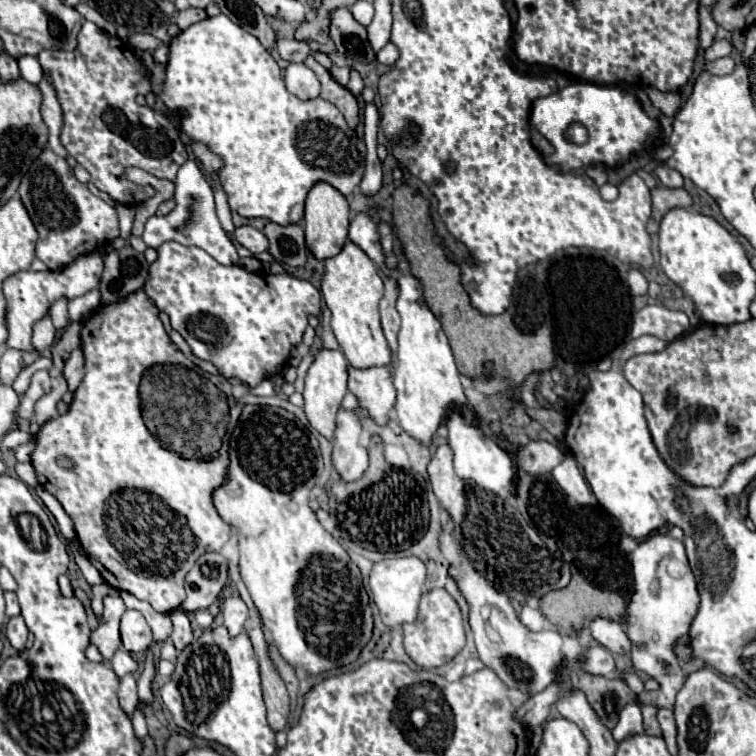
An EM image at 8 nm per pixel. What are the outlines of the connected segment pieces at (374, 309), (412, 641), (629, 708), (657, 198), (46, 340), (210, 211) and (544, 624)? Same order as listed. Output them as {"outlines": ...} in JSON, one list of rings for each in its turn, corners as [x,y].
{"outlines":[[[[347,242],[343,250],[325,260],[325,274],[321,280],[321,294],[327,308],[333,314],[331,328],[339,340],[341,352],[345,354],[347,362],[355,368],[369,368],[369,366],[389,366],[391,352],[387,348],[381,322],[379,322],[379,300],[383,298],[383,280],[377,274],[377,266],[355,246],[355,242]]],[[[445,590],[425,592],[419,604],[419,616],[415,622],[403,626],[405,652],[419,668],[437,668],[453,660],[465,646],[465,630],[461,622],[461,610],[457,602]]],[[[635,700],[635,702],[629,702],[623,710],[621,710],[621,716],[619,716],[619,722],[613,730],[613,738],[619,742],[627,736],[633,736],[633,734],[641,734],[643,732],[643,714],[641,714],[641,704]]],[[[657,186],[651,190],[653,196],[653,218],[659,222],[661,216],[675,208],[675,206],[691,206],[691,196],[687,194],[685,188],[665,188],[665,186]]],[[[47,312],[47,318],[41,318],[33,328],[33,346],[35,350],[43,350],[51,346],[55,340],[55,326],[51,322],[51,314]]],[[[187,160],[175,178],[175,208],[167,214],[167,216],[151,216],[145,224],[145,232],[143,232],[143,240],[147,246],[151,248],[159,248],[163,242],[173,240],[179,242],[183,246],[197,246],[201,250],[205,250],[207,254],[211,254],[219,264],[239,264],[239,254],[237,254],[237,246],[233,244],[233,240],[229,238],[229,234],[221,228],[221,222],[217,218],[217,210],[215,210],[215,198],[213,198],[213,190],[205,180],[205,174],[201,170],[201,164],[197,160]]],[[[529,604],[523,606],[519,618],[521,618],[521,622],[523,622],[529,630],[533,630],[533,632],[539,632],[539,630],[551,628],[551,624],[547,622],[547,618],[543,618],[541,610],[539,610],[539,608],[533,608],[533,606],[529,606]]]]}

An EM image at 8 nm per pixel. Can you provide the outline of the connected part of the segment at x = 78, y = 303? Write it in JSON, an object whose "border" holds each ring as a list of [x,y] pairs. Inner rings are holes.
{"border":[[[97,288],[95,290],[89,290],[87,294],[83,294],[79,298],[73,298],[69,302],[69,318],[71,320],[83,320],[83,316],[89,314],[89,312],[93,312],[99,304],[101,304],[99,290]]]}

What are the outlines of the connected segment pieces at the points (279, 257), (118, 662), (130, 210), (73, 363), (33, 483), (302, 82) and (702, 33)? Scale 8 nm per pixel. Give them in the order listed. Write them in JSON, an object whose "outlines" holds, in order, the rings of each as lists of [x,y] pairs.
{"outlines":[[[[267,224],[263,228],[263,234],[269,240],[269,254],[283,266],[303,266],[307,262],[305,232],[301,224]]],[[[119,648],[111,660],[111,668],[117,678],[123,678],[123,674],[135,674],[139,670],[139,662],[131,656],[131,652]]],[[[119,204],[119,212],[121,212],[121,237],[127,240],[131,235],[132,224],[135,218],[135,208]]],[[[81,348],[73,350],[71,356],[69,356],[69,360],[65,362],[63,376],[65,376],[65,380],[67,380],[69,392],[75,392],[77,386],[79,386],[79,382],[81,382],[81,378],[83,378],[83,372],[85,372],[85,370],[83,370],[83,362],[85,362],[85,358],[83,358]]],[[[17,462],[15,470],[17,470],[17,476],[19,476],[25,484],[29,484],[31,488],[37,488],[37,486],[39,486],[39,484],[37,484],[37,476],[35,476],[35,468],[33,468],[31,462]]],[[[289,64],[285,70],[285,84],[287,90],[303,100],[319,96],[319,80],[315,78],[315,72],[305,64]]],[[[701,6],[699,8],[699,44],[701,48],[711,46],[715,32],[717,32],[717,22],[711,18],[711,10]]]]}

